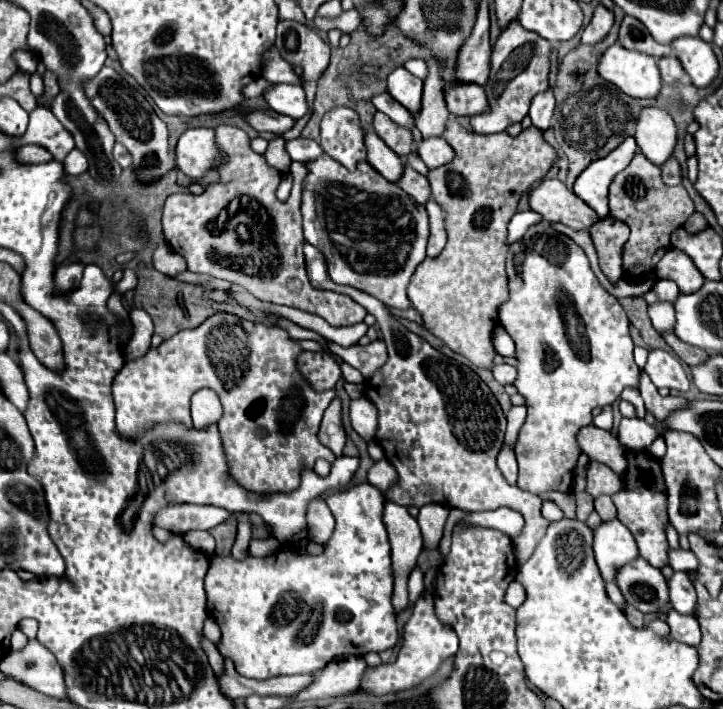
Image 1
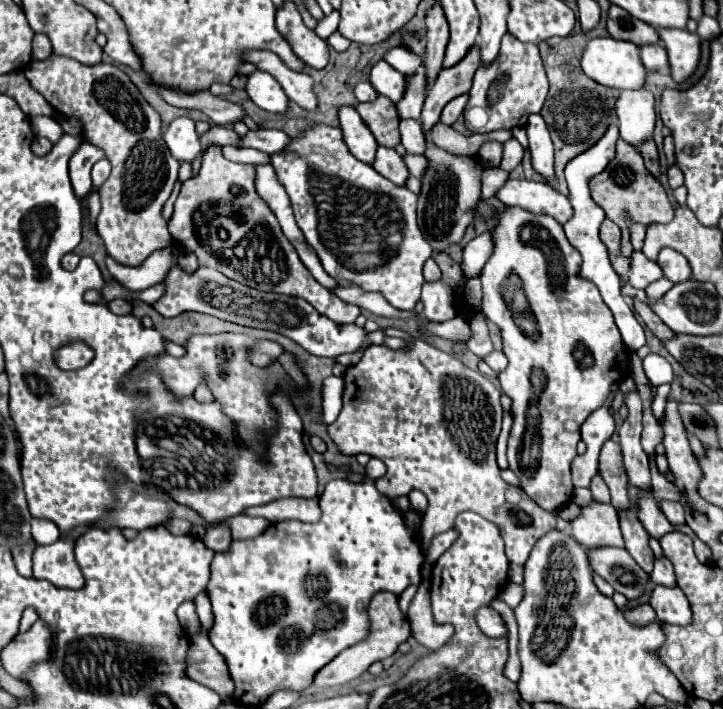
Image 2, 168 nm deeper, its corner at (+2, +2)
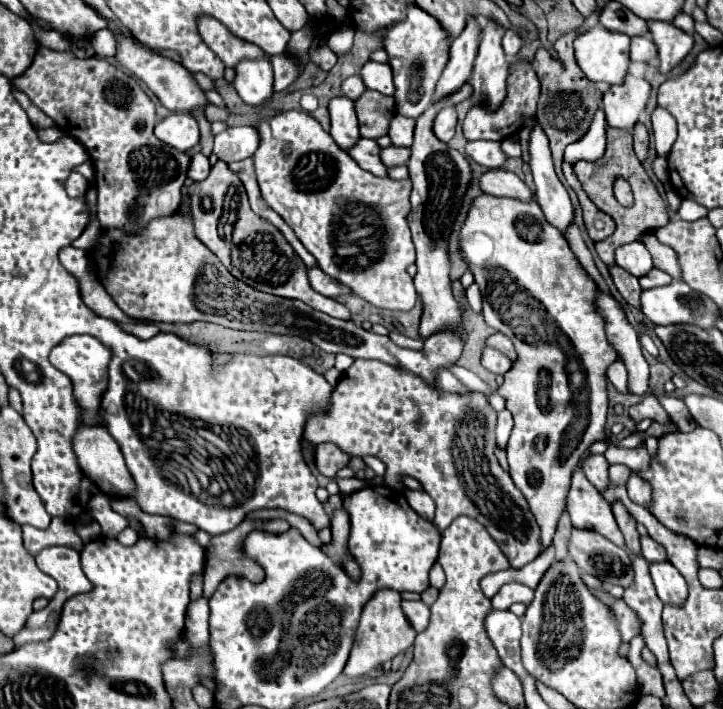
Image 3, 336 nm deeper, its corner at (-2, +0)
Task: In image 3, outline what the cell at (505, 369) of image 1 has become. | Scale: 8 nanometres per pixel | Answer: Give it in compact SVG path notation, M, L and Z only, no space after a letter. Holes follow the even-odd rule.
M486 346L482 352L482 366L494 374L506 374L508 368L512 366L512 362L502 352L498 352L496 348Z

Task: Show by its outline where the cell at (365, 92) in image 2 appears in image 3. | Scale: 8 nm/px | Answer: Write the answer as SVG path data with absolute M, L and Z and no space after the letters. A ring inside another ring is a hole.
M348 76L342 82L342 94L348 96L350 100L356 100L364 90L366 90L366 86L362 84L362 78L360 76Z

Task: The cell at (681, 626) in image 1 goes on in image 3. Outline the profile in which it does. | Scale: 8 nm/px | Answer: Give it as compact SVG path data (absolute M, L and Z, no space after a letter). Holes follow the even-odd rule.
M668 562L662 564L650 564L650 576L654 582L654 588L658 592L658 598L664 604L682 604L688 596L688 588L680 572Z

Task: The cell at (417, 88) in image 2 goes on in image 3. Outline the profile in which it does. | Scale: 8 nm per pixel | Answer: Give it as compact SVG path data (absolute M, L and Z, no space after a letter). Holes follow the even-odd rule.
M412 4L412 8L408 8L406 20L400 20L400 24L392 24L392 28L386 28L384 50L394 72L394 100L398 114L418 118L432 104L436 82L450 58L448 48L450 40L444 26L434 16L428 16L428 12L424 12L418 4Z

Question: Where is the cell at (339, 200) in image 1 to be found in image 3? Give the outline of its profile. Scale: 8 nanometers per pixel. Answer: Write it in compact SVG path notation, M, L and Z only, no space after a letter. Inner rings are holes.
M278 112L256 122L254 128L260 136L258 150L252 156L260 194L264 202L290 224L304 248L318 260L318 268L376 308L412 310L416 304L416 288L412 276L406 272L406 268L416 260L406 222L410 212L410 180L392 180L388 176L380 178L362 170L306 112Z

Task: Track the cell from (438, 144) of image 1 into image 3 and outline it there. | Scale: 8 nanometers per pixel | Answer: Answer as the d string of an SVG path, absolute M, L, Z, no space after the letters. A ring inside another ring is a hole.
M396 114L390 122L390 128L388 128L388 136L392 140L394 146L410 146L412 144L412 134L414 134L414 122L412 118L406 118L406 116L400 116Z

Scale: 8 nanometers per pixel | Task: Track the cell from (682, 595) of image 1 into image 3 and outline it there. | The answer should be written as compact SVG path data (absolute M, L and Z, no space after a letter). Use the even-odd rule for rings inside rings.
M640 536L640 546L642 546L642 556L648 562L664 562L666 560L664 548L658 542L654 542L650 536Z

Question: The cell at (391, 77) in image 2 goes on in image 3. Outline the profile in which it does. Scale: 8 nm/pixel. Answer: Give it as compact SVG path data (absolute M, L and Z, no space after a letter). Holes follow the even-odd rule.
M368 60L360 72L364 86L370 90L376 90L380 94L392 96L394 94L394 82L392 82L392 70L388 64L380 64L380 62L372 62Z

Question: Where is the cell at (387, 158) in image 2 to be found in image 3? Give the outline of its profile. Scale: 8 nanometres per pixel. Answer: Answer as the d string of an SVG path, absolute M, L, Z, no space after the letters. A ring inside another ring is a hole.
M360 138L360 142L354 144L352 150L348 150L348 154L350 154L352 158L356 158L358 164L360 164L364 170L368 170L368 172L372 172L372 174L376 174L376 176L386 176L386 166L380 162L378 150L380 150L380 146L378 146L374 140Z

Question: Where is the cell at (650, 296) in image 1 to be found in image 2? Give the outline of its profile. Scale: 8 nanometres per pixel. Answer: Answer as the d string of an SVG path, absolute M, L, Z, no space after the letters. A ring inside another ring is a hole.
M634 252L632 254L632 266L630 266L630 272L626 278L632 282L632 286L644 290L648 284L664 278L664 274L656 262L648 260L642 252Z

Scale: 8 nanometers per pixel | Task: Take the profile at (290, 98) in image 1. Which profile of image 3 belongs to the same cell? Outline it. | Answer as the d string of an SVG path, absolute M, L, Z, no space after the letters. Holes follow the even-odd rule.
M262 56L260 60L240 60L240 64L236 64L234 70L234 88L246 104L258 106L272 98L274 74L268 56Z

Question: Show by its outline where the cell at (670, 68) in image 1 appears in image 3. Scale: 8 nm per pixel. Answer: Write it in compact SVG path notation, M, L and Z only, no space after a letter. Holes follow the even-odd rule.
M648 34L632 38L632 44L630 44L630 60L632 62L654 62L656 56L658 56L656 46Z

